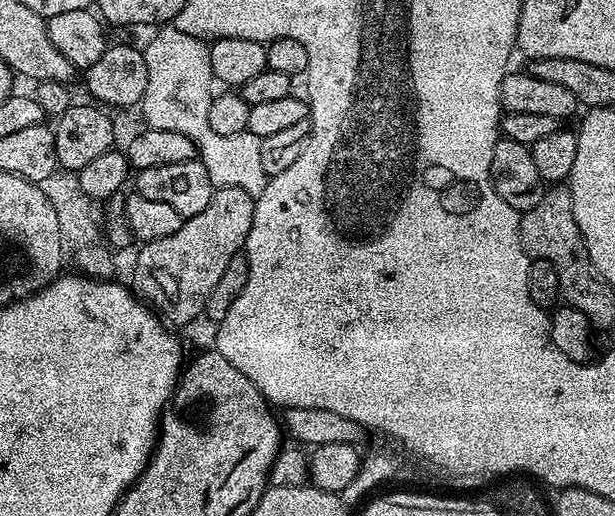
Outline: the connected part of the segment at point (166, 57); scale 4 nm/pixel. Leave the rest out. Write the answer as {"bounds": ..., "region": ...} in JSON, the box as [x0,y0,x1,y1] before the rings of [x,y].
{"bounds":[141,24,268,196],"region":[[[173,24],[156,29],[148,46],[142,47],[145,56],[145,69],[149,72],[149,80],[145,84],[145,96],[141,103],[144,123],[153,128],[166,128],[168,132],[181,132],[181,136],[189,136],[195,142],[198,161],[205,164],[205,172],[209,172],[209,180],[215,188],[241,188],[252,196],[258,196],[265,188],[268,174],[261,164],[261,139],[249,133],[237,136],[217,136],[213,128],[209,128],[209,104],[213,97],[213,68],[209,64],[209,46],[197,36],[189,36],[186,32],[177,32]]]}

